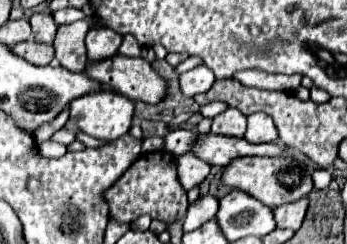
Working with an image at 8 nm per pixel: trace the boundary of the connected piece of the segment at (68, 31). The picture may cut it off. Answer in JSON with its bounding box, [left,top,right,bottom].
[53,16,92,72]

